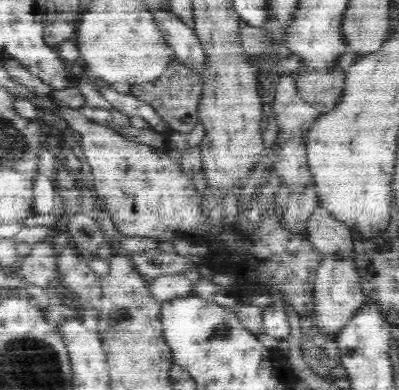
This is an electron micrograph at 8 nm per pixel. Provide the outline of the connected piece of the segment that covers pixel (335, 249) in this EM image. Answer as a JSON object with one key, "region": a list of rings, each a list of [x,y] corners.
{"region":[[[318,207],[307,221],[307,232],[315,249],[323,258],[336,257],[354,263],[353,232],[328,214],[328,211]]]}

